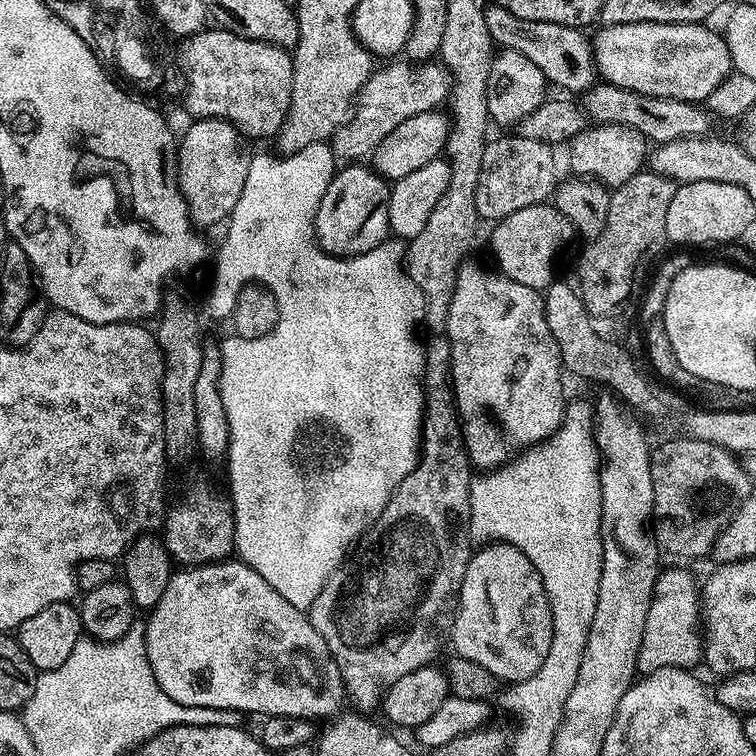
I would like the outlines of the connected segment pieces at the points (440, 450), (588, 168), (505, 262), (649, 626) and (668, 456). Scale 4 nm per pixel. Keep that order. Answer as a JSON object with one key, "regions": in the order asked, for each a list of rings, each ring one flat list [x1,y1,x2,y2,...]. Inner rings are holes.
{"regions":[[[444,334,432,336,426,340,424,350,424,423,420,427,420,460,416,463,416,469,406,478,402,478,402,482,394,490,390,502,386,502,382,514,378,514,378,518,372,523,371,528,360,537,350,559,329,576,328,581,322,586,318,598,314,598,314,602,306,609,308,621,312,623,314,630,318,630,318,634,322,634,330,654,338,662,347,703,361,714,371,713,371,708,379,709,386,690,390,690,390,686,394,686,394,682,398,682,398,678,406,678,406,674,414,674,414,670,427,668,436,662,444,644,446,648,449,643,452,624,456,621,456,607,460,604,462,578,466,578,466,566,474,551,473,541,468,534,468,526,472,518,470,494,474,479,474,465,468,459,468,448,464,444,464,429,460,427,460,415,456,413,456,396,452,393,451,378,452,347,448,337]],[[596,122,591,126,585,126,567,145,566,151,568,164,576,171,573,173,577,177,606,184,609,189,614,190,618,185,634,178,634,174,645,167,650,144,637,128]],[[552,202,514,210,514,214,495,221,491,228,492,256,496,259,495,267,500,275,537,290,547,288,557,279,556,263,559,262,564,247,571,242,572,236,574,237,574,229,568,223,566,214,559,212]],[[665,567,656,579,657,593,650,602,650,614,646,614,646,630,642,630,642,646,636,659,637,669,647,674,654,670,662,670,666,666,695,669,704,655,704,637,702,635,702,588,684,568]],[[683,439,652,448,652,523,656,542,667,555,696,560,711,553,724,525,753,495,754,482,733,453,710,442]]]}

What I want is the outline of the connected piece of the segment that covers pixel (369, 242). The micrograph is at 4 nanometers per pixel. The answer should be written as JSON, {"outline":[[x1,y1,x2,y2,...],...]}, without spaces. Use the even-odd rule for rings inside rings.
{"outline":[[352,162,341,167,333,176,330,186,326,186,326,194,322,194,322,202,318,202,316,215,316,238,321,248,332,256,357,256,363,252,374,250,389,235,388,203,392,193,389,181,385,180,375,167,363,168,363,163]]}

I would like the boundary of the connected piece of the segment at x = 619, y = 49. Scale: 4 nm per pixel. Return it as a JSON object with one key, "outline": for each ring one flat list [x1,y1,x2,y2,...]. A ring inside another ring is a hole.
{"outline":[[630,22,629,24,605,24,599,30,597,36,591,37,592,57,596,60,596,71,607,83,625,88,626,90,634,90,638,94,646,94,647,96,661,96,662,98,674,98,675,100,691,100,693,102,707,101,708,96,713,94,718,86,722,86,726,82,728,76,733,74,732,58,728,43,724,41,723,35,719,31,715,32,712,28,707,28,707,23,699,24,659,24,658,22]]}

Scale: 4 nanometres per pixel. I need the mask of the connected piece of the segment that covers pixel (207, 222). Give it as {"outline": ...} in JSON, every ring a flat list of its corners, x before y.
{"outline":[[218,118,193,119,192,125,178,140,176,178,188,203,188,213,193,224,208,230,211,224,223,225,232,215,234,206,246,186,250,151,245,137,233,124]]}

